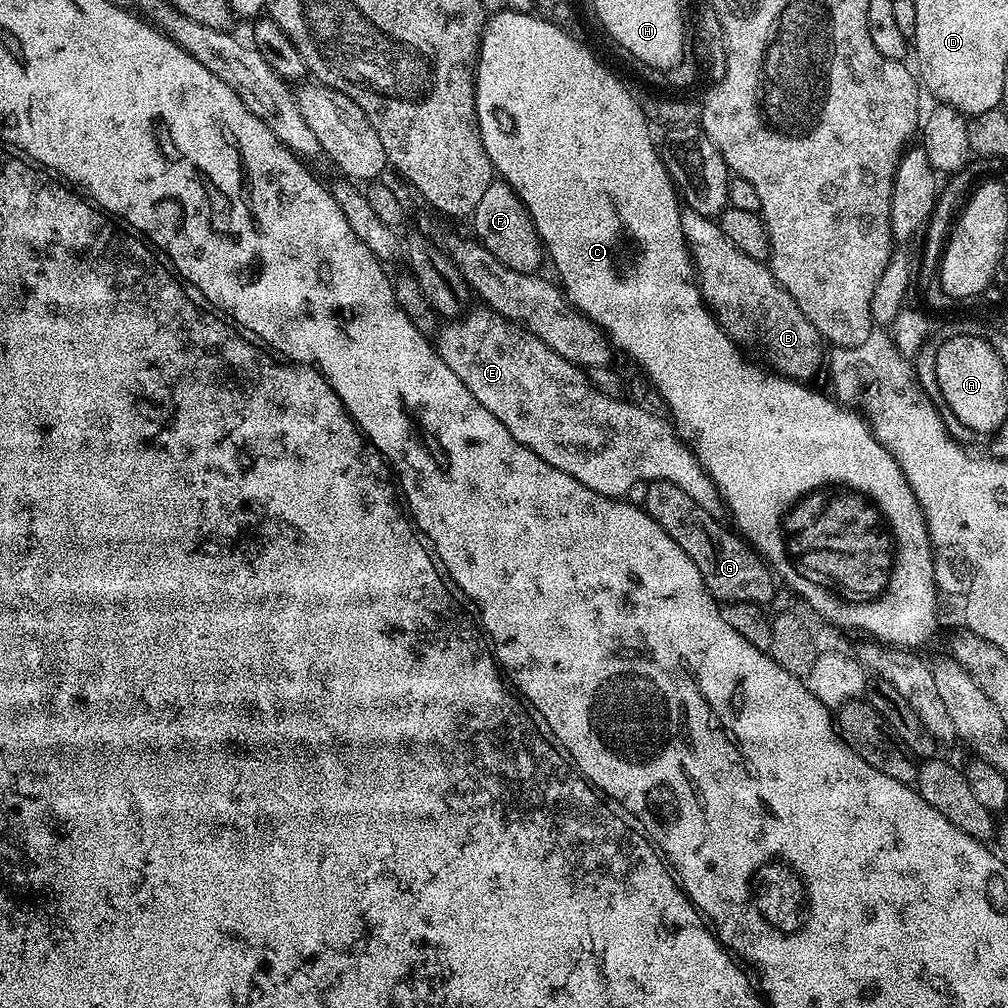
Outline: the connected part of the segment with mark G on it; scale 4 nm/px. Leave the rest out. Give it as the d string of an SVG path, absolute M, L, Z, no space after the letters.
M653 480L643 489L642 507L682 550L698 566L698 574L706 582L710 594L717 602L729 604L771 605L774 594L778 591L778 580L771 568L764 563L756 549L749 546L731 527L723 528L715 516L706 514L694 498L686 495L686 490L678 490L674 482Z

